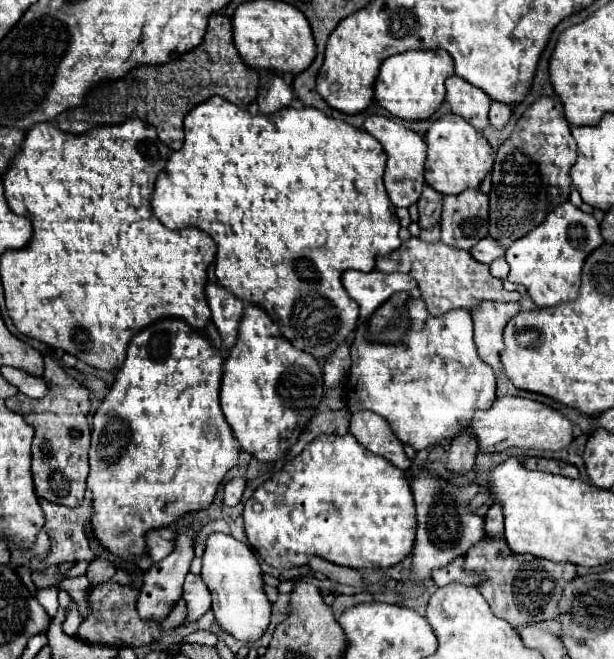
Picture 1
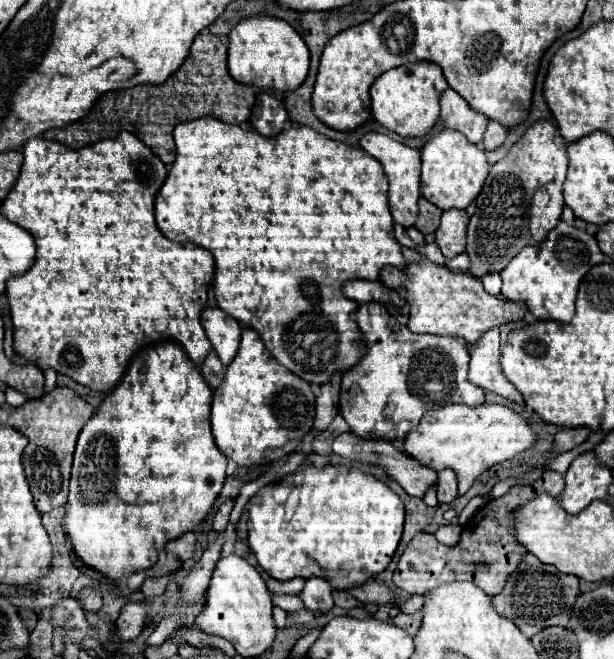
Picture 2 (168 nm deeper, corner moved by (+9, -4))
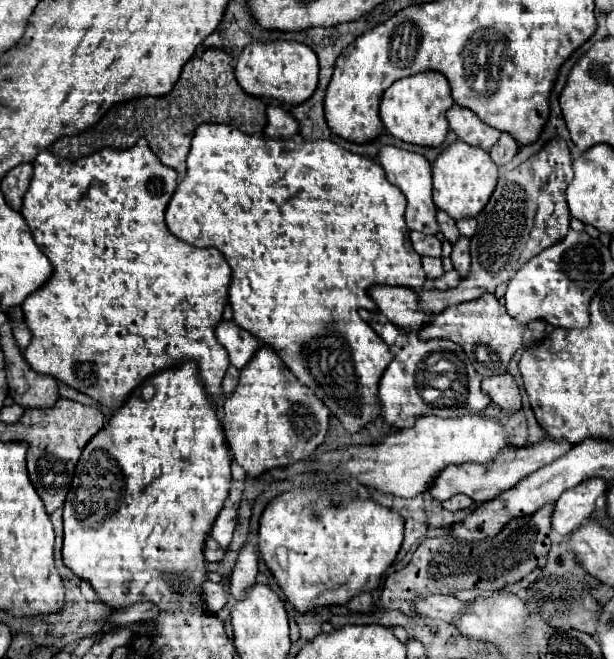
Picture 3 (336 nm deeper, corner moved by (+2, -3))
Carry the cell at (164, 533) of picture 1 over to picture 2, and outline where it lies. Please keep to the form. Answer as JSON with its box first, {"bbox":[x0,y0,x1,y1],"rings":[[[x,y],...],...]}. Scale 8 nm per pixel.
{"bbox":[166,533,196,561],"rings":[[[186,533],[180,539],[172,541],[170,545],[166,545],[168,551],[172,551],[174,555],[178,555],[182,561],[192,559],[194,551],[196,551],[196,533]]]}

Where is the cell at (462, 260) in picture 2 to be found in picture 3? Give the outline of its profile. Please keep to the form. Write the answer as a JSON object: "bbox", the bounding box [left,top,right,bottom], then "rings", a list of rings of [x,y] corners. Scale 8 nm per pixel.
{"bbox":[435,268,461,290],"rings":[[[453,268],[453,270],[445,272],[441,278],[435,280],[435,288],[437,288],[437,290],[449,290],[449,288],[455,288],[455,286],[459,284],[459,280],[461,280],[461,276],[459,276],[459,272]]]}

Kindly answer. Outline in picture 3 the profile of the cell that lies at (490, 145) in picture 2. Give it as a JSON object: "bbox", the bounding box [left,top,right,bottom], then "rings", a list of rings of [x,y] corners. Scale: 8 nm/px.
{"bbox":[489,132,519,166],"rings":[[[501,132],[497,144],[489,150],[489,154],[491,154],[491,158],[493,158],[493,162],[495,162],[497,166],[503,166],[503,164],[511,162],[511,158],[515,156],[517,150],[519,150],[517,140],[515,140],[509,132]]]}

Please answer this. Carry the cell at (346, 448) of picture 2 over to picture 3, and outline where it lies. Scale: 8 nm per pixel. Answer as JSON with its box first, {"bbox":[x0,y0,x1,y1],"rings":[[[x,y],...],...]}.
{"bbox":[427,440,573,502],"rings":[[[543,440],[537,442],[529,448],[515,448],[515,450],[505,450],[501,452],[501,456],[491,462],[489,466],[481,466],[481,464],[461,464],[461,466],[447,466],[445,470],[441,470],[435,480],[429,484],[427,492],[439,500],[445,502],[455,494],[467,494],[469,498],[473,498],[475,502],[489,502],[493,498],[497,498],[501,492],[513,488],[521,478],[529,476],[531,472],[543,468],[545,464],[551,464],[553,460],[557,460],[559,456],[565,456],[569,450],[573,448],[571,442],[567,440]]]}

